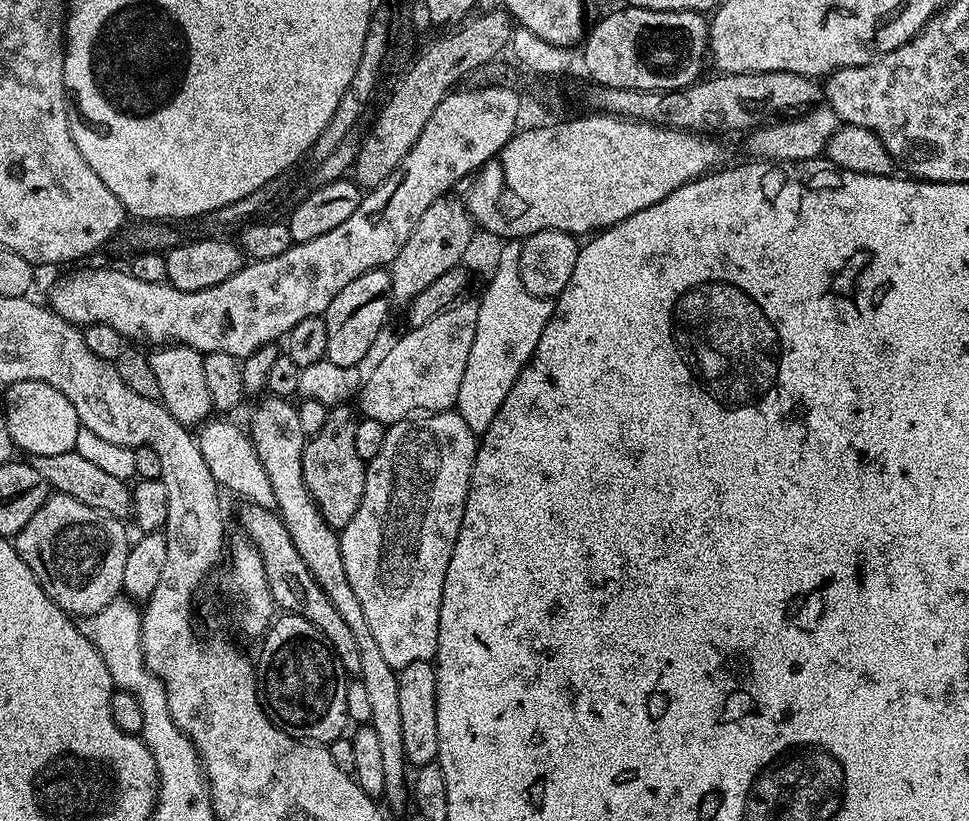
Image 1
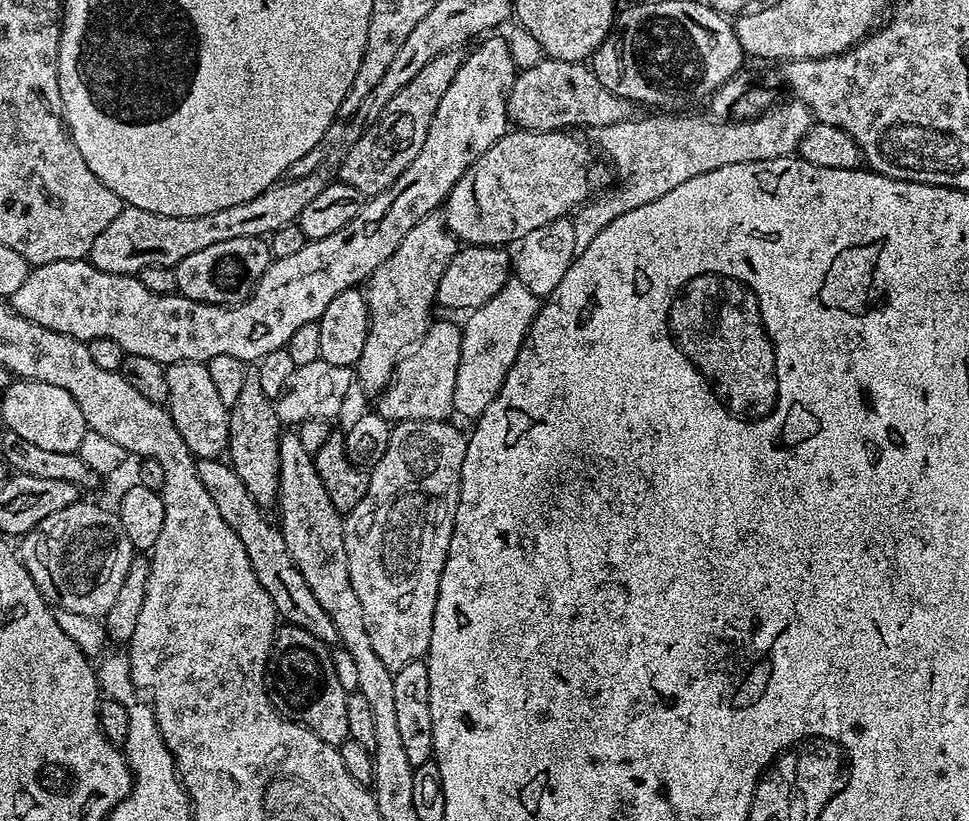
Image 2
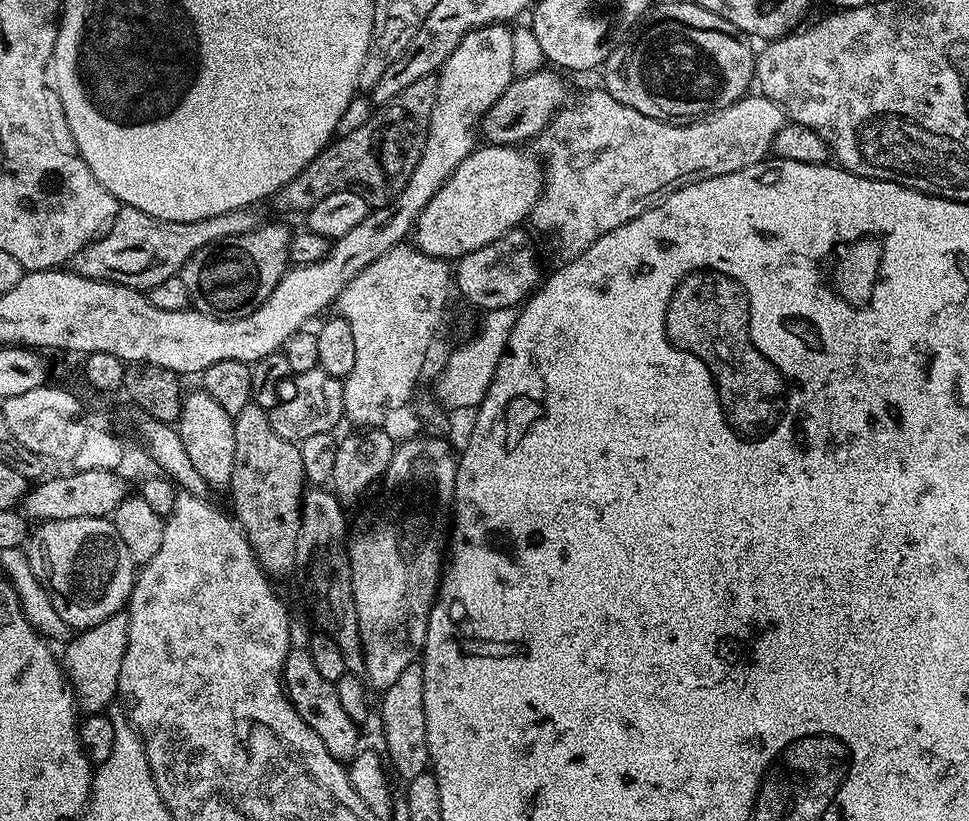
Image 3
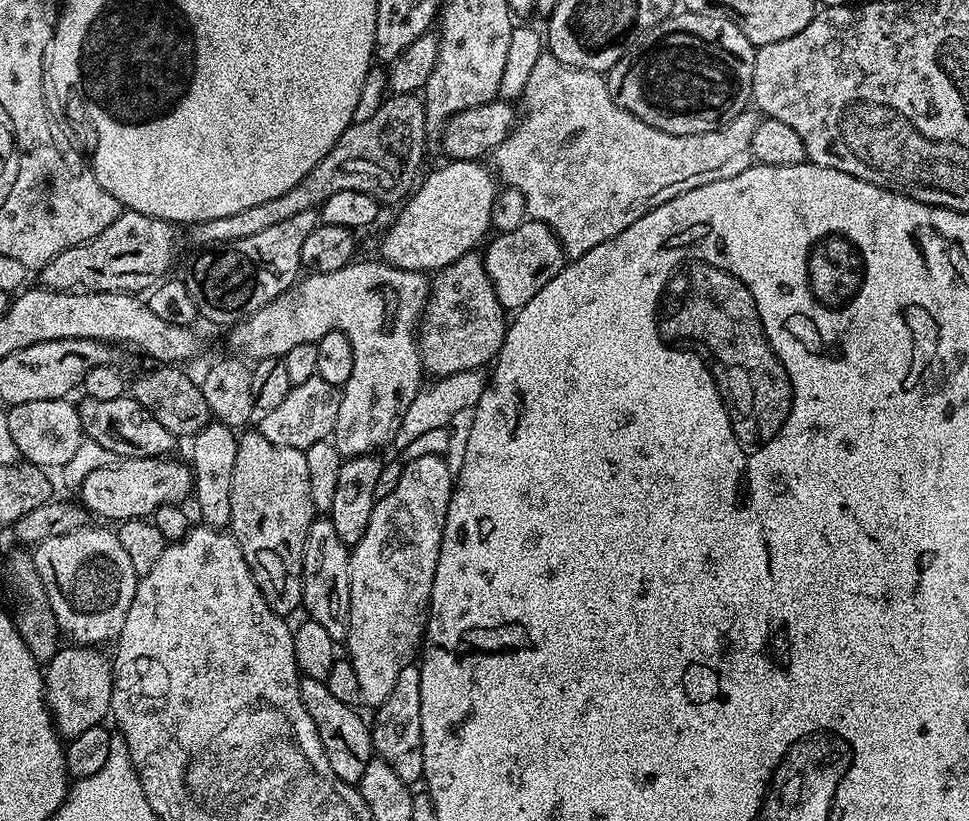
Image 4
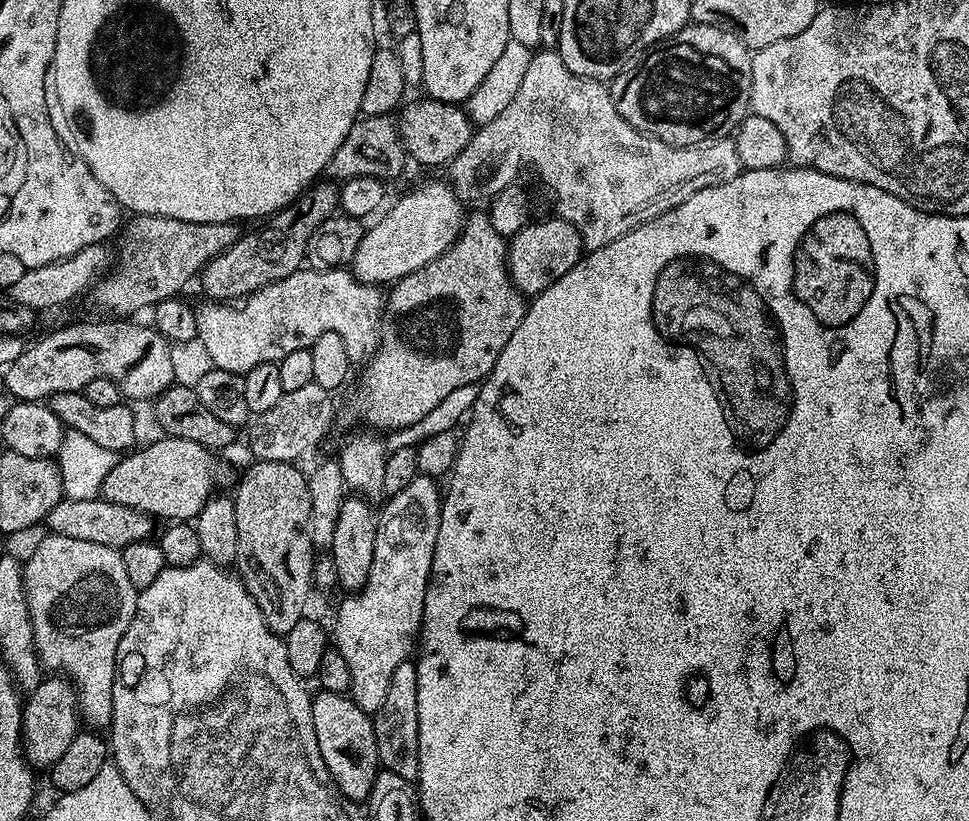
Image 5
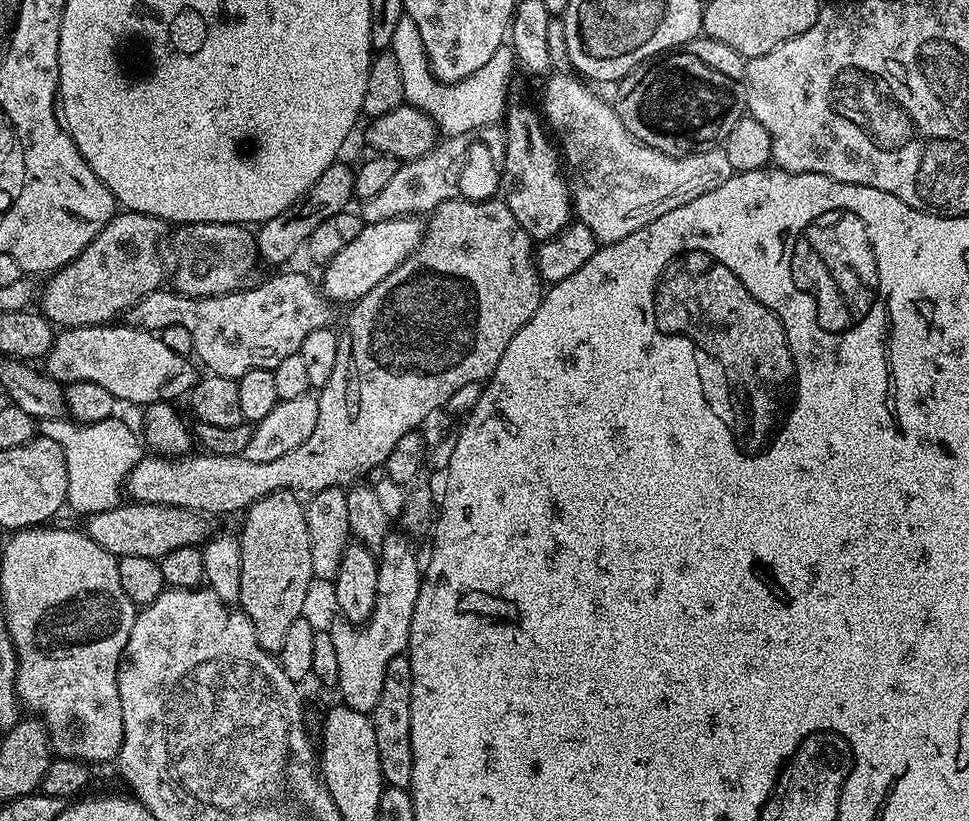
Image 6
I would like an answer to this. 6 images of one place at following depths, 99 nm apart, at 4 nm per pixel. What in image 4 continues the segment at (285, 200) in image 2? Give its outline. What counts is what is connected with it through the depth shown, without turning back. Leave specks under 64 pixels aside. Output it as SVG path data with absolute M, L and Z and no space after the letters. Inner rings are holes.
M127 210L121 211L118 218L114 218L114 222L110 222L110 226L106 226L106 230L102 230L102 234L98 234L94 238L90 238L86 242L82 242L78 246L70 246L70 250L62 250L62 254L58 254L58 258L50 258L50 262L44 268L39 269L38 276L40 276L39 283L45 288L54 290L55 292L127 292L129 294L140 294L145 290L151 290L169 275L168 272L172 268L172 259L176 256L176 232L177 229L173 227L169 221L159 220L153 216L146 214L138 214L137 212L130 212Z

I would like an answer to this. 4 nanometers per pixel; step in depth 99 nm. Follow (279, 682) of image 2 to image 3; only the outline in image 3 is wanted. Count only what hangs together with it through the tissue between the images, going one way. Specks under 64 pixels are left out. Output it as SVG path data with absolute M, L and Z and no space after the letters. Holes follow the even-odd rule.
M296 646L289 651L284 663L284 690L288 693L288 701L298 710L302 722L306 722L310 730L314 730L314 734L322 738L322 746L330 750L333 758L347 762L360 751L361 729L338 702L336 685L322 678L322 674L318 674L318 669L315 668L307 647Z

